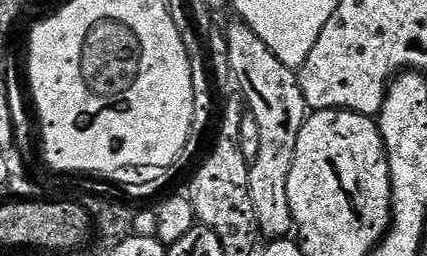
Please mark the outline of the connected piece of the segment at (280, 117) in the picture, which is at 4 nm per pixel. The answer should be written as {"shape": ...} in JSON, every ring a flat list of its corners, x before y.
{"shape":[[233,20,225,30,223,51,232,81,237,81,240,97,247,113,259,128,259,152,249,163,249,191,251,208,255,212,256,229,266,234,266,239,289,238,294,229,291,204,287,200,287,176,295,156,295,144,307,117,301,86,294,67,283,64,255,36,246,22]]}

